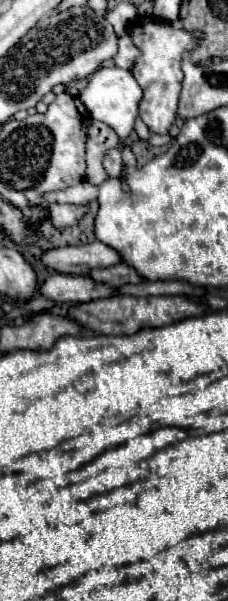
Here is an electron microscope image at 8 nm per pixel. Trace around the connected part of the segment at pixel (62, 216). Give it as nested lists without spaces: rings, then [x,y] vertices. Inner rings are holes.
[[[55,204],[51,206],[51,222],[57,226],[57,228],[63,228],[63,226],[71,226],[75,224],[83,214],[85,214],[87,206],[69,206],[69,204]]]

